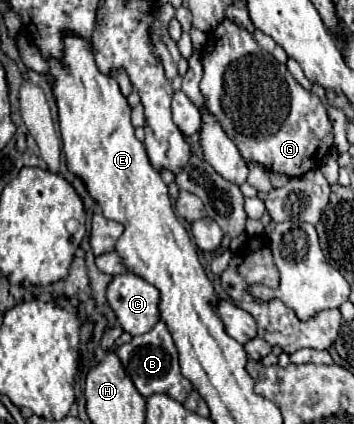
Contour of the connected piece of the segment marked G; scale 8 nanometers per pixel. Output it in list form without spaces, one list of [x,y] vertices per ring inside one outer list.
[[[229,19],[221,21],[215,31],[209,33],[207,45],[203,49],[201,93],[205,95],[213,115],[219,119],[223,131],[235,141],[241,157],[245,161],[259,163],[269,171],[287,177],[299,177],[305,171],[317,169],[333,147],[333,125],[323,101],[315,93],[301,87],[285,65],[281,65],[271,53],[257,45],[249,31],[237,27]]]

